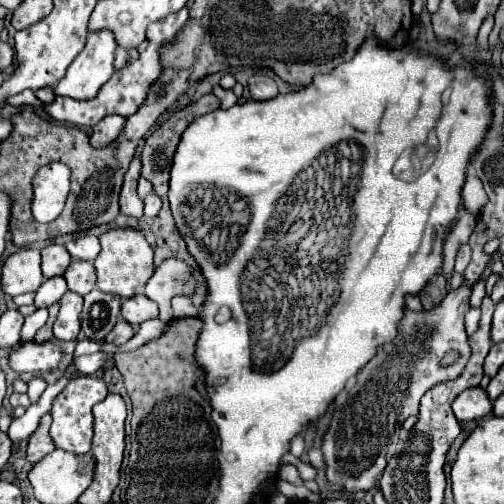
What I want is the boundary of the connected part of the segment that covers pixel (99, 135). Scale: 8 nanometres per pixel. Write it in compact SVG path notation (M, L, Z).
M109 115L105 119L101 119L91 133L91 145L95 149L101 149L105 145L109 145L111 141L117 139L117 135L121 135L125 127L125 119L121 115Z

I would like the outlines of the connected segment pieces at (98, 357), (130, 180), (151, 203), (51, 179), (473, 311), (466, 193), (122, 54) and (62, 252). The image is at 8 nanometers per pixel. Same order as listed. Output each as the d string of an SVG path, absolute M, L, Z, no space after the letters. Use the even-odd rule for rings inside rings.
M93 353L93 355L87 355L87 357L75 359L75 367L81 375L93 375L107 363L107 359L109 359L107 353Z
M135 157L131 161L129 171L125 173L125 181L123 181L123 189L121 189L121 197L119 197L119 205L121 205L121 213L123 215L131 215L131 217L143 217L143 201L137 197L137 181L139 181L139 171L141 171L141 161Z
M149 193L145 199L145 215L147 217L157 217L161 211L161 199L155 193Z
M51 162L36 173L32 180L31 211L38 222L51 222L63 211L65 199L69 195L69 177L71 171L59 162ZM43 201L47 209L43 207Z
M471 307L469 313L465 315L465 329L467 333L475 333L477 331L477 325L479 325L479 320L481 317L481 310L479 308Z
M467 167L467 175L465 175L465 185L463 185L463 199L465 199L465 207L467 211L471 211L473 215L479 215L481 207L485 205L485 191L481 189L481 181L479 177L473 173L471 167Z
M117 47L117 55L115 55L115 69L125 67L127 63L135 61L137 57L139 57L137 49L123 49L123 47Z
M49 245L41 249L41 257L43 257L43 275L47 279L55 275L63 275L71 263L69 251L63 245Z

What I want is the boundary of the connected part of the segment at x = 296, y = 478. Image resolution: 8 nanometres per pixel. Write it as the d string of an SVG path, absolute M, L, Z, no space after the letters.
M290 464L283 465L280 469L283 469L279 471L280 479L285 480L295 485L301 485L304 483L295 466L290 465Z

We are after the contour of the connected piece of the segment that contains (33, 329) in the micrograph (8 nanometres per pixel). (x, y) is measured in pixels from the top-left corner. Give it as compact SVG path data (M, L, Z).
M37 309L33 315L25 317L21 341L33 341L33 335L45 325L45 321L47 321L47 309Z

